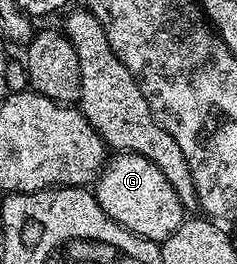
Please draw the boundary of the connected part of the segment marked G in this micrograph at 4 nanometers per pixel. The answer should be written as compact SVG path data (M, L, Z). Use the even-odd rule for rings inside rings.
M116 152L95 178L93 192L101 211L105 211L109 219L146 241L162 243L185 219L185 210L181 199L177 199L177 191L173 191L173 183L143 155Z

